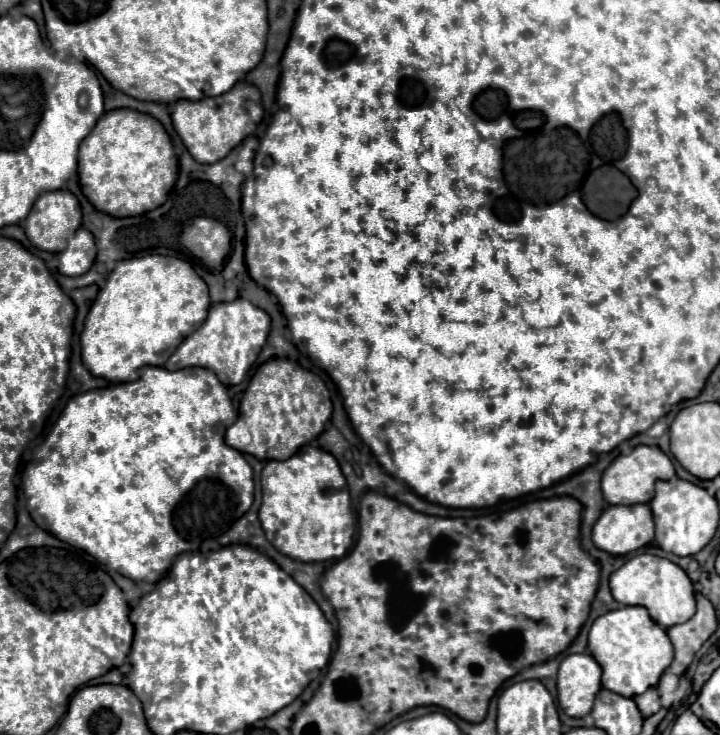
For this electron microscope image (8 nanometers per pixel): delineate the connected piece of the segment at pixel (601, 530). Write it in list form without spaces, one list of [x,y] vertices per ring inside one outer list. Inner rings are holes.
[[[648,504],[608,506],[596,520],[592,540],[614,556],[634,552],[654,540],[654,520]]]

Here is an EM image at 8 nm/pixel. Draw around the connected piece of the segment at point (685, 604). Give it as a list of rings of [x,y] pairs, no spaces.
[[[638,554],[630,558],[622,568],[618,568],[610,576],[610,590],[616,602],[630,604],[630,606],[644,606],[650,612],[650,618],[658,622],[662,628],[670,628],[674,624],[682,624],[696,612],[694,602],[694,588],[686,572],[676,566],[674,562],[652,556],[652,554]]]

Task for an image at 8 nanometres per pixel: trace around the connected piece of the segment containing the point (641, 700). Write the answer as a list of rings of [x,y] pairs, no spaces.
[[[648,688],[644,694],[636,696],[634,702],[638,704],[638,710],[642,712],[644,718],[648,718],[660,710],[660,696],[658,696],[656,688]]]

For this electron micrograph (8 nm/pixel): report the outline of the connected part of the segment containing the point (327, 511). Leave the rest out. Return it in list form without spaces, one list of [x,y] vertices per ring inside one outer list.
[[[308,448],[284,462],[268,460],[262,470],[262,494],[264,498],[260,508],[260,522],[266,538],[278,552],[300,562],[324,562],[342,558],[350,550],[354,538],[354,514],[350,510],[348,484],[336,458],[330,452],[322,448]]]

